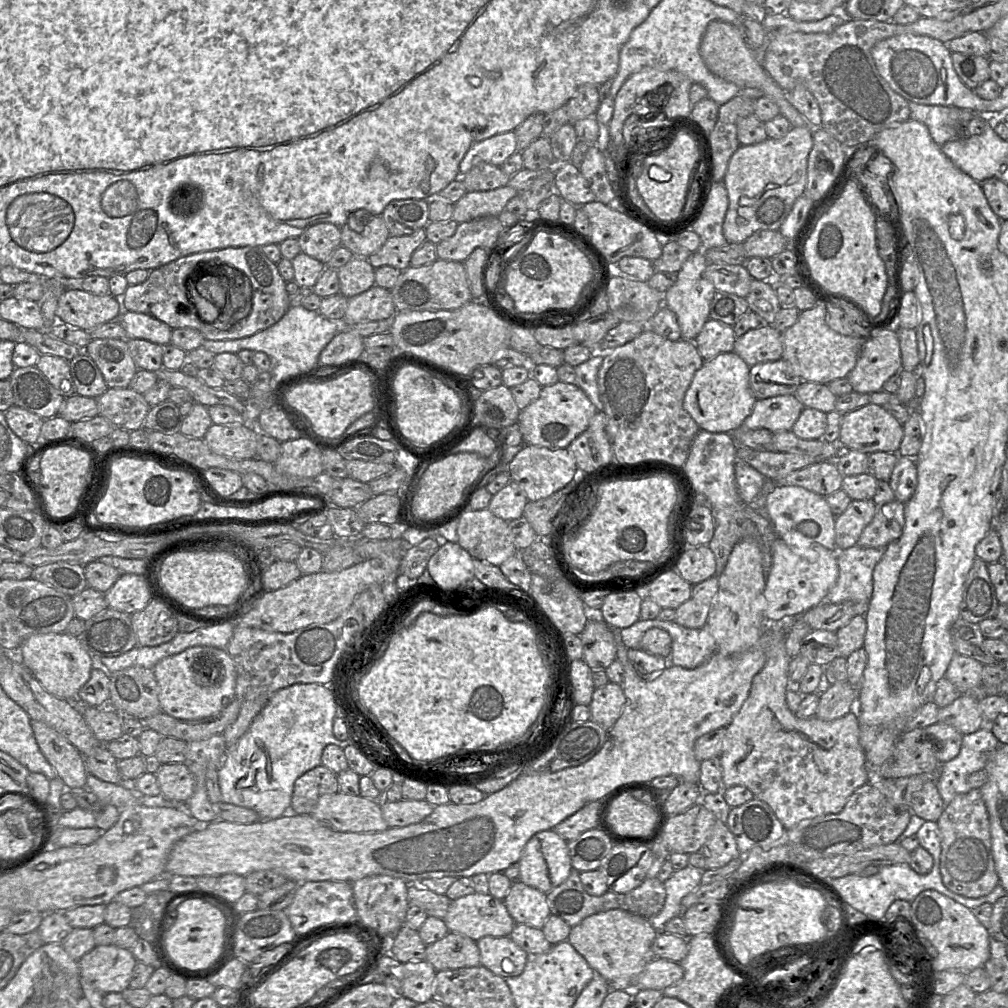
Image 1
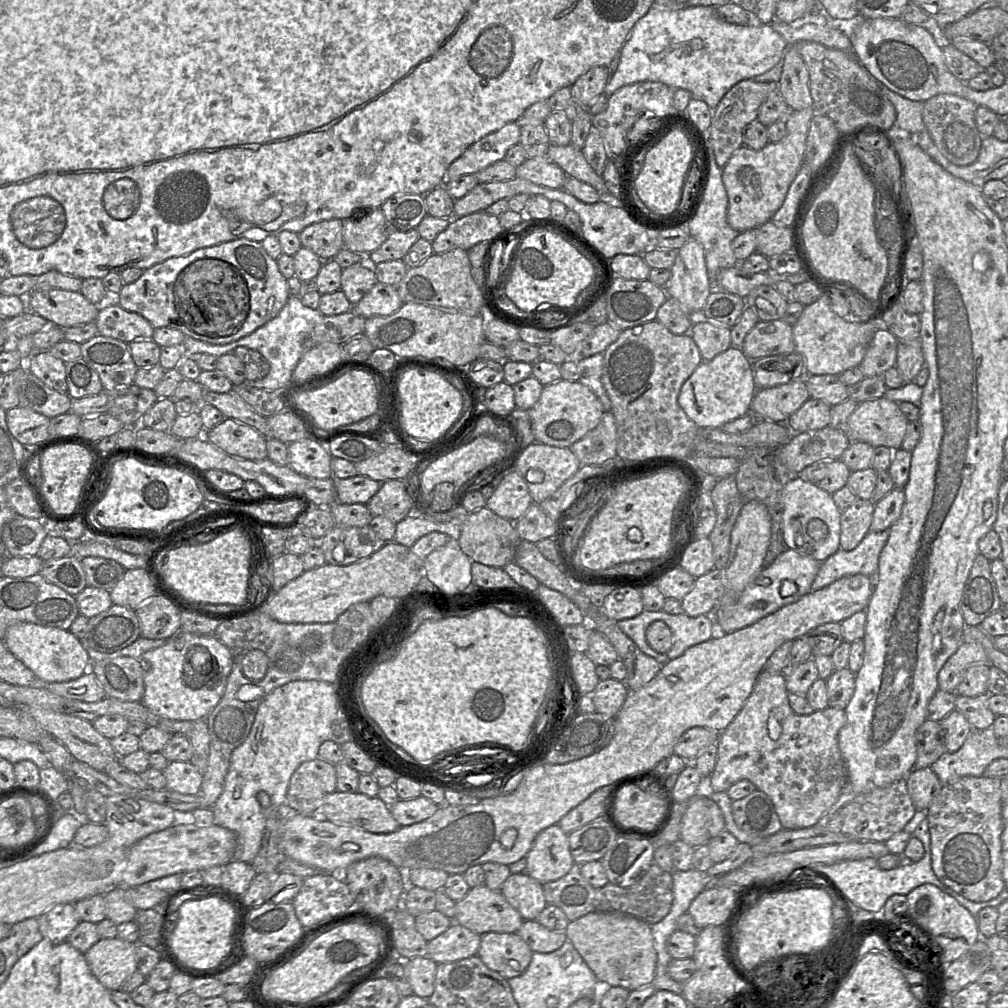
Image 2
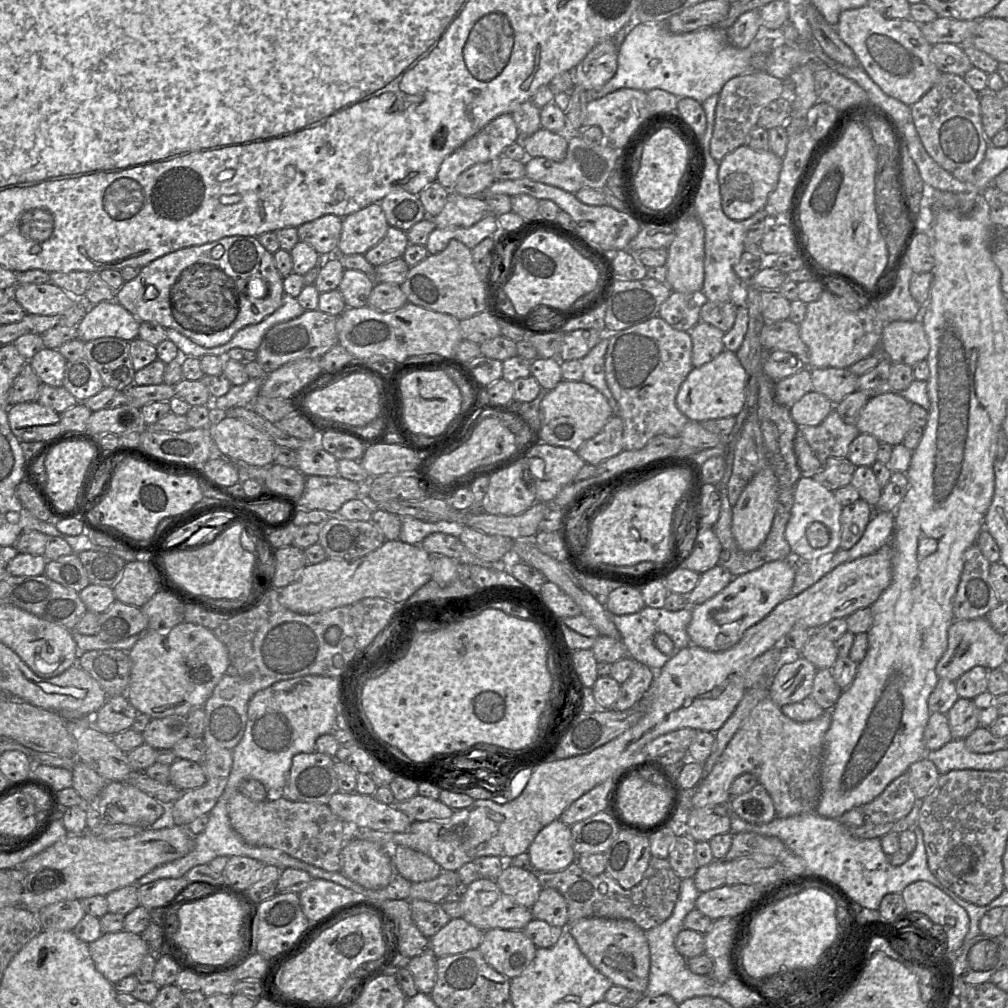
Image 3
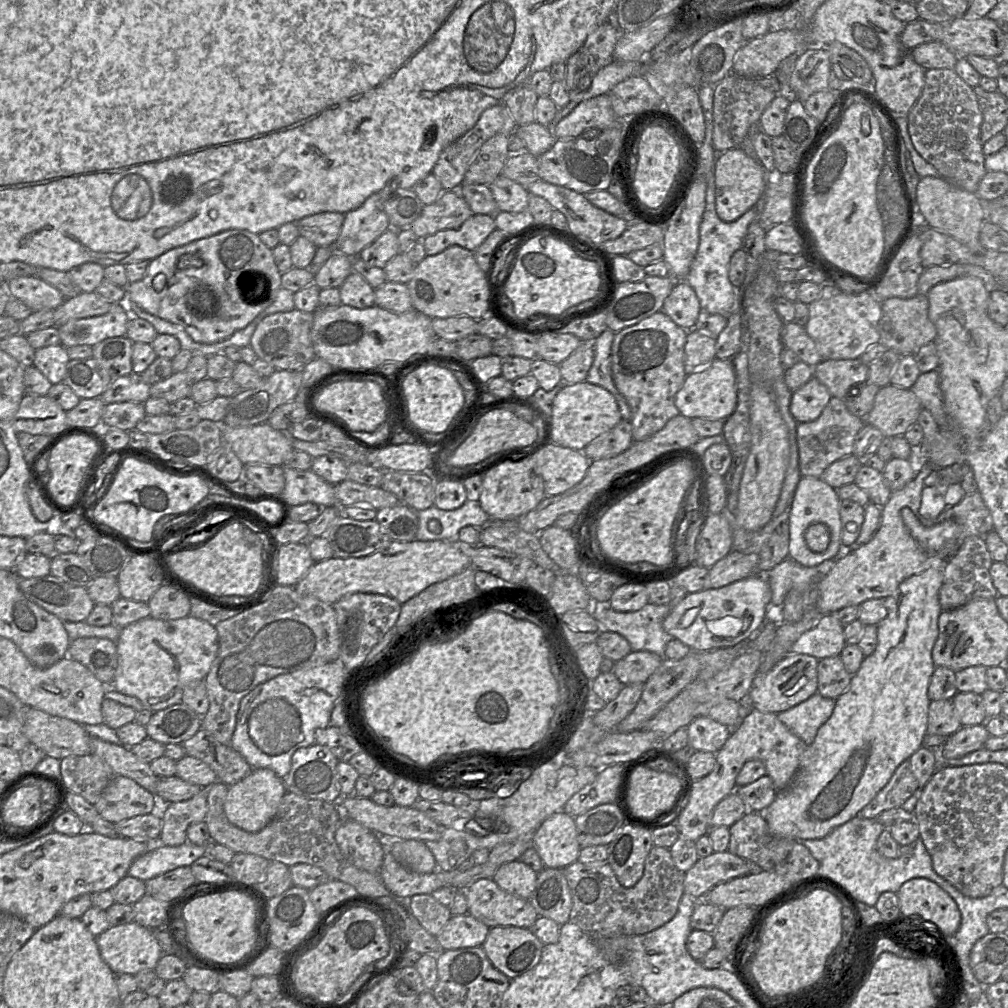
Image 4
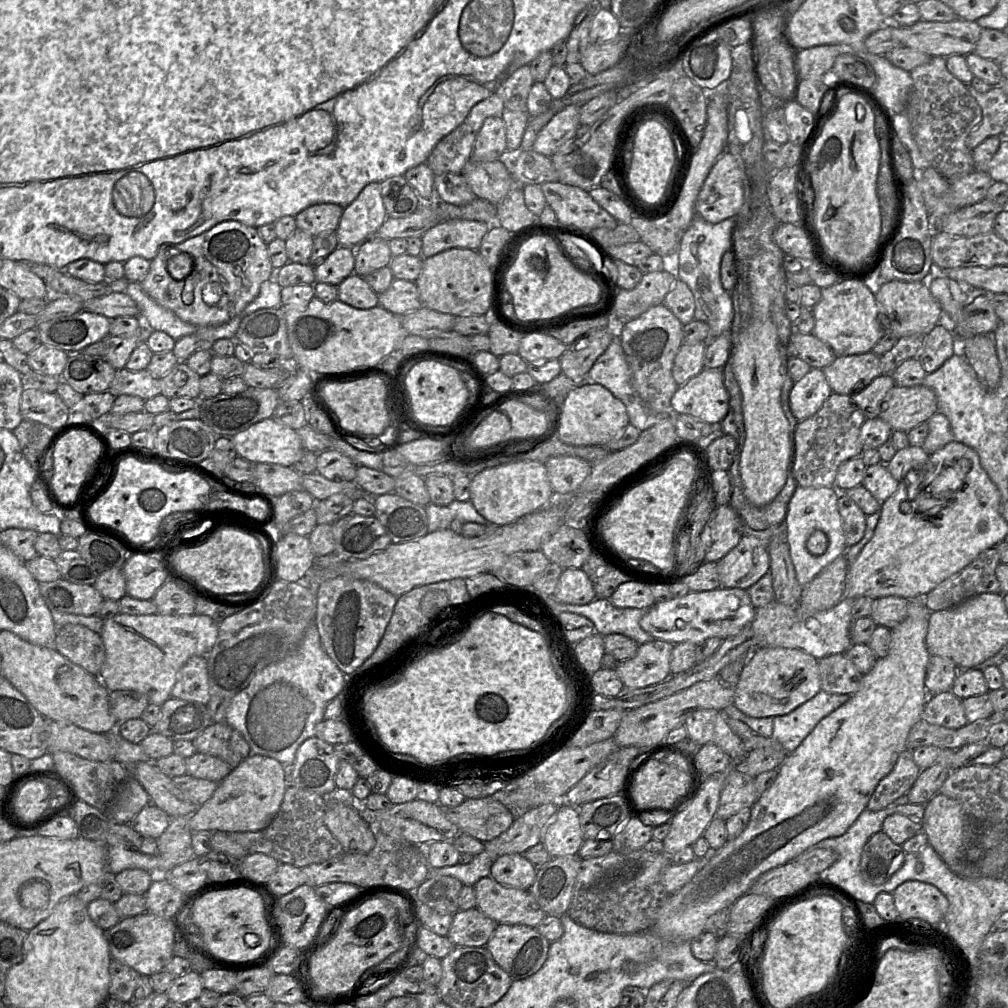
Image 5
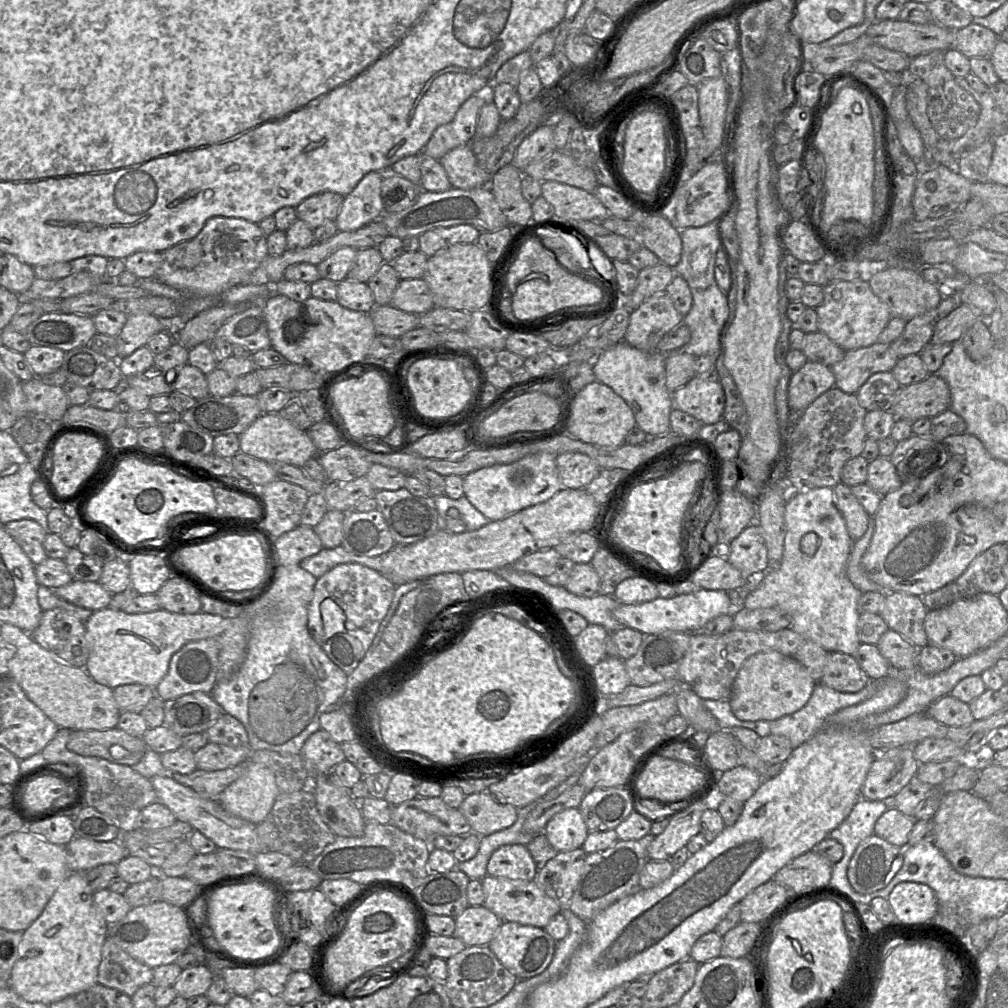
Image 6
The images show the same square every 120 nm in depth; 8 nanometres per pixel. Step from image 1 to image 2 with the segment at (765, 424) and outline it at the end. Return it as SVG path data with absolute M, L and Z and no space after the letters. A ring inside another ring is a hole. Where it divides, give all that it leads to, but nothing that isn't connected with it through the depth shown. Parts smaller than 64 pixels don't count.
M805 378L772 388L758 389L748 414L756 420L786 423L809 398Z

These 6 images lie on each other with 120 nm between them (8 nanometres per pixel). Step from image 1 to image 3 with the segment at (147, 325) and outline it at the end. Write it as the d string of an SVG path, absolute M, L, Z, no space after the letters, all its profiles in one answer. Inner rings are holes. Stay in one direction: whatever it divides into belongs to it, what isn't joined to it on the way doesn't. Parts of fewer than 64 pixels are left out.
M115 299L91 305L78 323L77 339L89 342L114 337L125 341L138 338L140 321Z

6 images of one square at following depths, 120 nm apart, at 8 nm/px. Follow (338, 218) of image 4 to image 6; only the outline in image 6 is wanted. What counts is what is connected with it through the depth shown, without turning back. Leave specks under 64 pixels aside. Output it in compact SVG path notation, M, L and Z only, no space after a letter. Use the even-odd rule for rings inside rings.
M323 192L303 200L295 209L297 219L315 229L325 221L335 221L344 200L343 195Z

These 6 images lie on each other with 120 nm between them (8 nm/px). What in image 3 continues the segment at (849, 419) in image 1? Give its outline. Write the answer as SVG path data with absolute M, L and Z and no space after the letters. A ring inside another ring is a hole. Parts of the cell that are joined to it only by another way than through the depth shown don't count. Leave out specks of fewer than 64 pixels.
M892 390L872 397L862 409L855 426L860 433L870 434L880 443L887 443L891 446L901 444L913 426L913 420L910 416L912 404L898 392Z

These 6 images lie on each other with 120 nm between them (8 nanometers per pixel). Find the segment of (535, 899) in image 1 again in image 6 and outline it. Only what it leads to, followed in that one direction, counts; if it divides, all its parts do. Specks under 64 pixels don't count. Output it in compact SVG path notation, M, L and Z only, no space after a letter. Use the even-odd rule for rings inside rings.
M508 844L496 849L487 864L487 874L510 880L532 881L538 870L525 845Z

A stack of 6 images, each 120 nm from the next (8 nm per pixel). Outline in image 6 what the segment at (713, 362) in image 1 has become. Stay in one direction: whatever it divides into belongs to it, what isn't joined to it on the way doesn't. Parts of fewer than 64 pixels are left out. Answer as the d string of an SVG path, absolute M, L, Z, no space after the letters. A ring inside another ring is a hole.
M714 373L713 376L696 375L673 392L673 402L676 408L706 425L715 424L723 418L726 398Z

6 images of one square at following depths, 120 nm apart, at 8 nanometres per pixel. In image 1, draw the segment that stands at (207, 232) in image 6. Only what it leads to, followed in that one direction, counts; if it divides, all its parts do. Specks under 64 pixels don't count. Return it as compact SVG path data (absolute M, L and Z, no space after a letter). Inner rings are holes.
M257 246L227 247L183 256L163 266L150 270L148 278L140 284L128 285L122 296L122 311L131 311L152 316L172 329L194 328L201 332L205 340L236 340L252 336L278 322L290 308L290 295L286 291L286 281L280 275L277 265Z

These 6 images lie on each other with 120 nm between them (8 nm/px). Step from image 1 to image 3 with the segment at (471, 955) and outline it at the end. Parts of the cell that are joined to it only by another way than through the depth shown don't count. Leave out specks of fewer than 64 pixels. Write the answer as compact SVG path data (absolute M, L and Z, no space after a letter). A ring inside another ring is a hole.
M460 917L450 919L429 940L432 953L440 958L477 949L483 936L484 931Z

